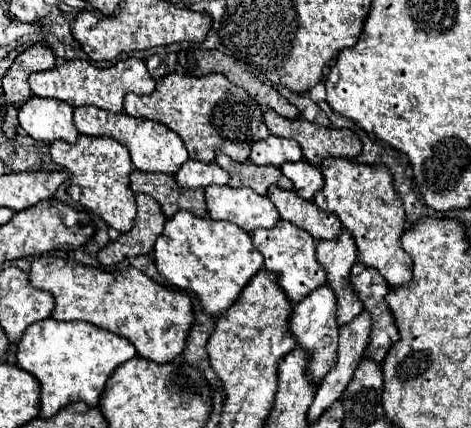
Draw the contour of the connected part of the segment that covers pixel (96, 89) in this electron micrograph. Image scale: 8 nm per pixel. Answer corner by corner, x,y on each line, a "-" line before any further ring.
128,57
124,61
118,61
116,65
112,65
108,69
98,69
98,67
90,65
88,61
70,59
70,61
64,61
60,67
32,73
28,81
30,81
30,89
38,97
60,99
60,101
70,103
72,107
94,105
94,107
100,107
100,109
106,109
112,113
122,111
122,101
124,101
126,93
134,91
138,95
150,95
156,87
156,81
152,79
152,75
146,69
146,63
138,57

